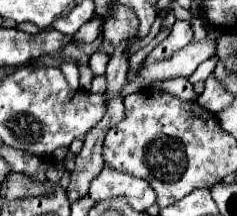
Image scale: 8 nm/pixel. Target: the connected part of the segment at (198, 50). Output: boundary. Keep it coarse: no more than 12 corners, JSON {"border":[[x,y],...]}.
{"border":[[208,37],[148,65],[126,83],[122,97],[156,79],[190,77],[216,51]]}

